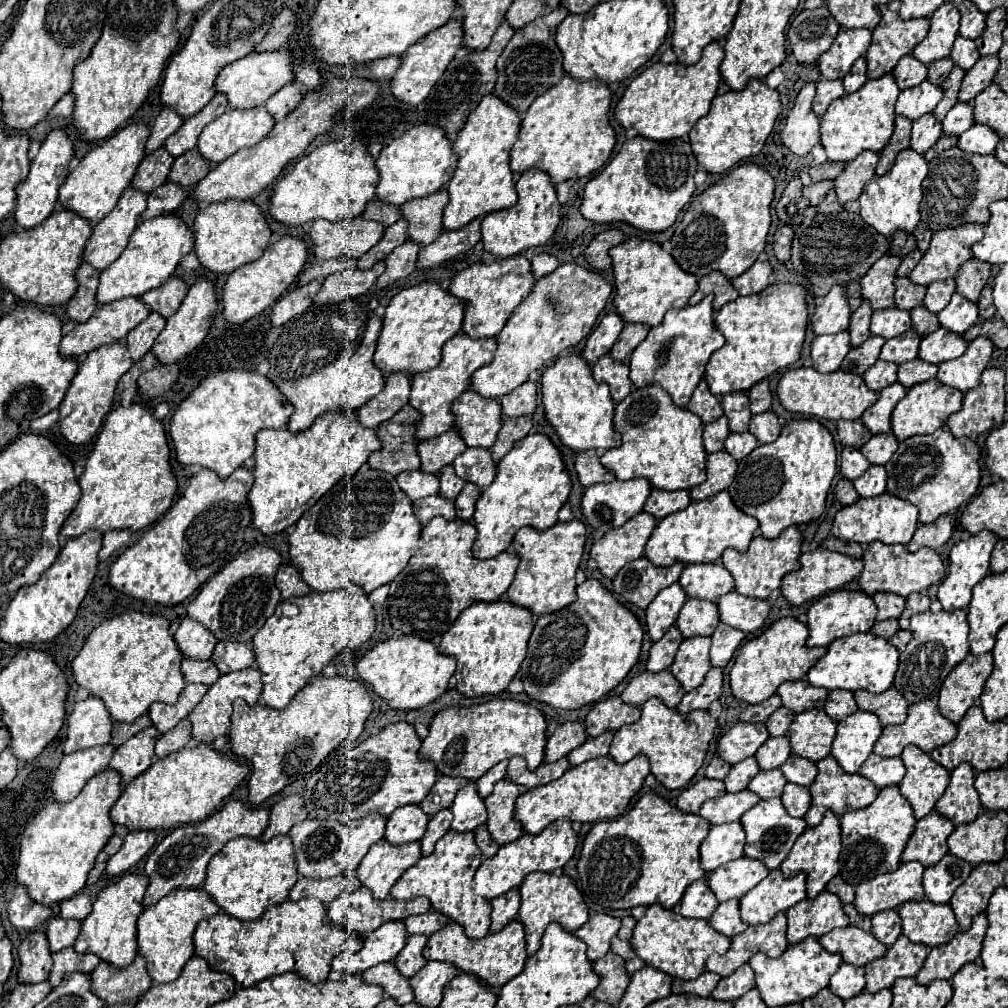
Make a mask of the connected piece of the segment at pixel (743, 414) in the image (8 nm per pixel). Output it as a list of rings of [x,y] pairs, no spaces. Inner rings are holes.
[[[732,392],[732,394],[724,394],[722,400],[722,410],[724,416],[730,422],[730,430],[732,432],[746,432],[752,412],[750,412],[750,400],[746,396],[746,392]]]

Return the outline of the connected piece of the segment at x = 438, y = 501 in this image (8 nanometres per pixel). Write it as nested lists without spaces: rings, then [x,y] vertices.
[[[434,494],[434,496],[426,496],[426,498],[420,498],[418,502],[414,502],[414,514],[418,516],[420,524],[426,526],[430,522],[430,518],[434,518],[434,516],[444,516],[448,520],[454,520],[456,506],[454,506],[454,500]]]

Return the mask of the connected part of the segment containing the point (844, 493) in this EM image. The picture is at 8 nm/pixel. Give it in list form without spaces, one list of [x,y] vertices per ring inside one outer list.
[[[842,478],[836,486],[834,486],[834,496],[838,498],[838,502],[840,504],[844,504],[844,506],[850,506],[850,504],[854,504],[858,498],[860,498],[860,494],[854,490],[854,486],[852,486],[852,480],[846,480],[846,478]]]

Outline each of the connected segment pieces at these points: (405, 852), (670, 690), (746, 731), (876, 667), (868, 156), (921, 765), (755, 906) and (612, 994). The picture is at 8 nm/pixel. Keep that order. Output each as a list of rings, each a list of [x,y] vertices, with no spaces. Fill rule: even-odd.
[[[380,840],[370,848],[370,854],[362,860],[356,874],[362,886],[370,888],[374,898],[384,900],[396,880],[422,858],[420,842],[410,842],[406,846],[394,846],[388,840]]]
[[[662,670],[662,672],[654,672],[654,674],[650,674],[650,672],[638,674],[636,678],[630,680],[630,684],[624,688],[620,698],[626,700],[626,704],[642,706],[646,700],[656,696],[656,698],[662,698],[662,702],[666,702],[666,706],[676,708],[678,702],[684,698],[684,694],[686,694],[686,690],[674,678],[674,674],[670,670]]]
[[[738,722],[724,736],[718,738],[718,754],[728,764],[738,764],[748,756],[754,756],[756,750],[770,738],[766,724]]]
[[[862,632],[862,634],[844,636],[844,638],[834,640],[828,646],[826,656],[820,658],[808,670],[808,682],[812,686],[820,686],[828,690],[844,688],[844,690],[856,692],[858,688],[864,688],[864,690],[880,694],[888,690],[890,684],[894,682],[896,670],[898,670],[898,650],[886,638],[874,636],[872,632]]]
[[[866,150],[858,158],[854,158],[852,162],[846,164],[844,172],[836,178],[836,186],[834,186],[838,200],[842,204],[860,198],[866,182],[874,178],[874,168],[878,164],[878,158],[880,158],[878,152]]]
[[[906,746],[902,760],[906,776],[900,782],[900,792],[912,804],[914,816],[924,818],[944,794],[950,782],[950,770],[936,764],[924,750],[918,750],[918,746]]]
[[[772,870],[756,888],[740,898],[742,922],[766,924],[776,912],[786,912],[790,906],[806,898],[806,874],[798,872],[794,878],[782,878],[780,870]]]
[[[608,952],[606,958],[600,958],[594,962],[594,970],[600,974],[600,984],[598,988],[592,992],[592,996],[596,1000],[606,1000],[608,1004],[616,1004],[622,996],[624,990],[630,984],[630,974],[626,972],[626,962],[614,954]]]

